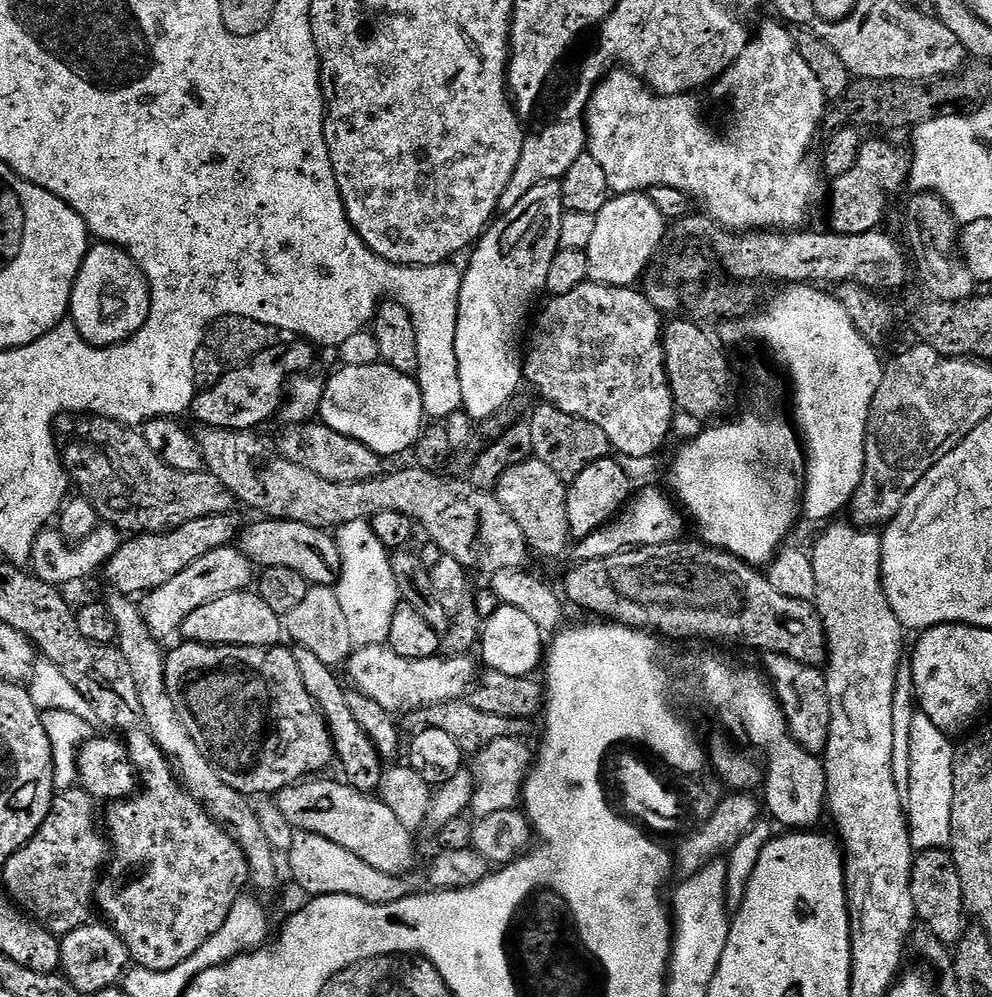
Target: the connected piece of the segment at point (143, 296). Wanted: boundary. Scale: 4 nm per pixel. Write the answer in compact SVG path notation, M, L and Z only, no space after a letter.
M96 242L89 247L72 291L71 323L87 344L110 348L122 344L147 322L152 310L152 290L140 265L115 244Z

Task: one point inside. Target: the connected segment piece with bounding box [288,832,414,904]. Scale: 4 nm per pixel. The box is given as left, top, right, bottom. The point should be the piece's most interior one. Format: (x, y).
(320, 867)

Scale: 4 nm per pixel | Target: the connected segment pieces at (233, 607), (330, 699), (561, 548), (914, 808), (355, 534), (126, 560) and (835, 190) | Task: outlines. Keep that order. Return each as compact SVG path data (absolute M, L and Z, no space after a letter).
M245 590L226 594L226 598L218 598L214 602L206 602L206 606L194 610L190 618L186 618L182 629L185 641L194 644L237 644L243 648L274 648L285 639L286 628L282 617L270 610L266 602L255 591Z
M311 654L305 655L300 660L300 669L306 682L306 690L310 690L310 694L324 714L324 719L328 721L332 731L332 742L336 745L335 759L344 767L344 772L348 775L345 776L347 783L357 788L359 792L375 793L380 787L380 781L384 779L386 768L382 763L382 757L376 753L376 747L372 745L362 726L358 726L354 714L350 712L345 681L343 679L340 681L332 673L335 671L329 665L323 664L318 657Z
M533 458L506 470L496 483L494 495L500 499L502 506L506 506L514 522L518 522L533 553L560 556L567 550L572 535L567 518L568 489L566 481L546 466L546 462Z
M917 710L914 722L910 726L910 794L906 797L906 811L908 814L908 830L912 834L912 846L917 853L934 850L935 848L947 849L952 843L952 807L954 806L954 762L956 761L956 748L948 741L949 733L945 729L934 726L925 712Z
M367 520L343 524L336 530L335 537L341 558L341 577L334 587L349 623L352 645L357 648L385 644L402 600L401 583L394 562L389 558L389 549L378 538L373 523Z
M210 514L210 518L194 518L194 522L186 522L186 526L169 532L145 532L136 534L133 540L125 539L108 560L108 580L120 594L147 594L158 586L166 586L174 574L182 574L186 566L210 554L210 550L229 547L242 531L238 517L236 514Z
M865 139L858 150L858 162L846 170L846 174L835 177L830 184L832 213L828 220L831 231L838 234L866 234L877 231L888 212L892 196L899 194L910 180L910 156L888 140Z

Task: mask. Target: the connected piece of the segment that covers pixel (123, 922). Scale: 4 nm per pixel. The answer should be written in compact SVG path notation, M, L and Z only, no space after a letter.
M114 802L109 803L106 808L106 836L114 849L114 855L110 860L112 877L109 878L108 884L106 882L101 883L96 889L94 904L97 909L100 907L104 911L105 917L103 916L103 919L126 942L131 963L141 968L149 968L155 972L161 972L186 962L202 946L206 946L206 942L210 942L210 938L214 934L218 934L218 930L222 930L222 926L230 914L230 906L234 906L237 898L245 895L246 889L249 887L248 860L244 857L243 850L238 846L236 839L225 830L224 825L218 823L215 817L200 804L196 808L196 824L180 824L180 840L112 840L114 838Z

